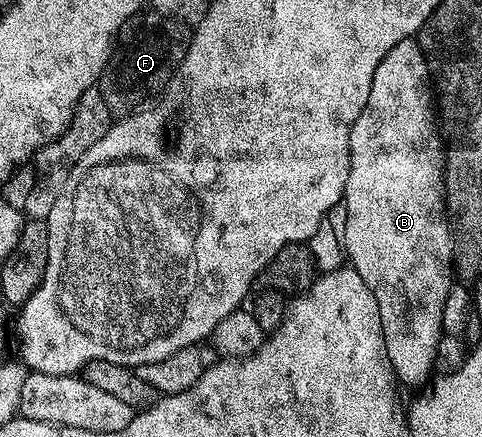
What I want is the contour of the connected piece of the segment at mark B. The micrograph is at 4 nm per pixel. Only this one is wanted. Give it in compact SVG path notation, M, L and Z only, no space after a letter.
M415 37L402 40L386 52L382 64L378 64L378 72L374 72L374 84L370 84L370 96L366 100L366 108L354 120L350 132L350 176L346 180L346 188L342 199L344 210L344 226L342 237L344 240L344 253L351 269L366 280L370 292L374 292L374 300L378 300L378 312L382 332L386 340L386 356L390 356L390 364L396 373L396 381L401 387L429 385L434 374L434 356L438 348L438 340L442 337L442 304L446 304L446 292L454 284L454 271L452 268L452 230L448 227L446 211L444 209L444 152L442 149L442 135L439 129L434 128L434 90L430 85L428 65L419 41Z

